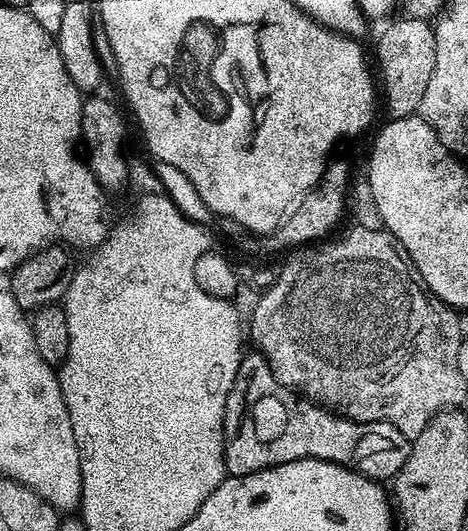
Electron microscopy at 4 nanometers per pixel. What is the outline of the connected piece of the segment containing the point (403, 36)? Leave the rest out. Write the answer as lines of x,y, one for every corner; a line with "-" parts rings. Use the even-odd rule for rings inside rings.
404,16
398,17
398,22
393,22
390,24
389,27
386,28
385,31
381,34
381,39
377,42
377,66
379,69
381,69
381,78
379,74
379,82
381,85
381,82
383,85
385,85
385,102
387,105
389,105
390,115
392,115
393,118
407,118
413,115
416,115
418,111
420,111
421,105
423,104
423,92
427,92
427,84
431,81
431,72
435,72
435,36
433,35
433,26
430,25
429,22
424,22
423,20
419,20
418,18
407,18

